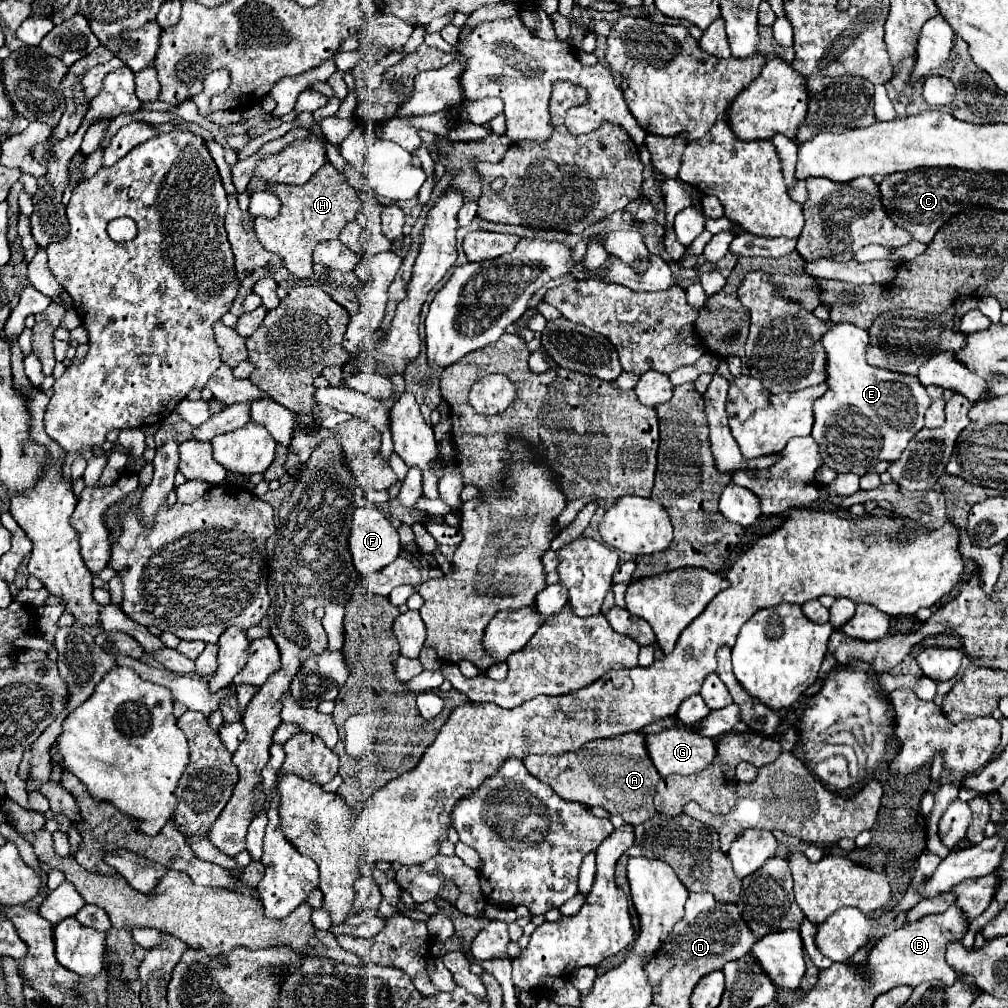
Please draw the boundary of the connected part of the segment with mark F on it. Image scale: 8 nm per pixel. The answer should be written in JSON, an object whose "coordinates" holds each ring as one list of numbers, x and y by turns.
{"coordinates":[[374,506,358,508,352,514,352,530,350,530,350,538,348,538,348,548,350,548,356,570,362,576,370,576,370,572,378,572,380,568,388,566,390,562,394,562,398,558,398,554,400,554,398,530,378,512,378,508,374,508]]}

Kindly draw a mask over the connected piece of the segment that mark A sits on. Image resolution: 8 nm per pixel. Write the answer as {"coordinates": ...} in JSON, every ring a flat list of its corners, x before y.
{"coordinates":[[640,732,594,740,576,752,560,756,526,756,524,766,534,778,548,784,560,798,582,806,600,806,612,816,622,816,622,820,630,826,638,826,656,814,652,800,660,774,654,770,644,744,644,734]]}

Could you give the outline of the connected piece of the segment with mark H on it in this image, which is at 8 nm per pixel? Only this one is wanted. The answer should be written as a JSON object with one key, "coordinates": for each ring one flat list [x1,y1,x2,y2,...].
{"coordinates":[[326,162,326,168,322,172,316,172,308,184,302,186,286,186,286,184,268,184,268,192,278,196,282,208,276,218,264,218,258,216,256,222,256,236,262,242,262,246,274,254,278,254,286,268,296,278,310,278,312,276,312,252,320,242,338,238,340,230,346,226,346,222,356,218,358,208,362,208,362,202,354,188,346,184,344,174,340,174,332,162]]}

